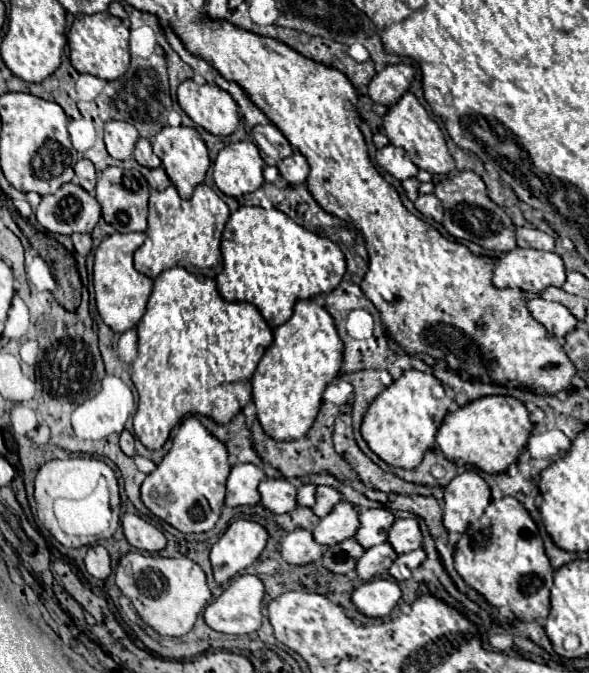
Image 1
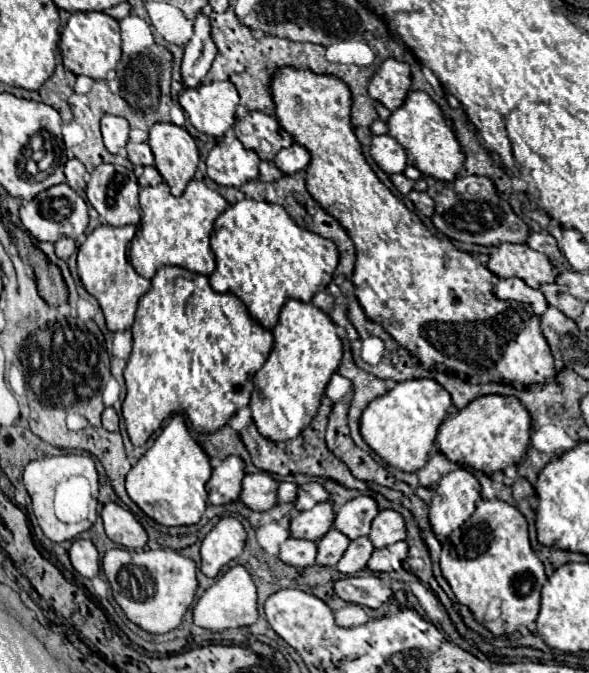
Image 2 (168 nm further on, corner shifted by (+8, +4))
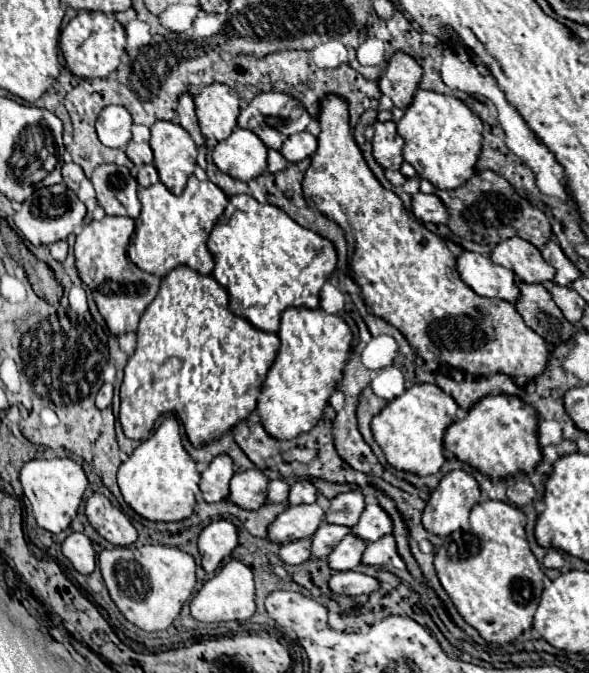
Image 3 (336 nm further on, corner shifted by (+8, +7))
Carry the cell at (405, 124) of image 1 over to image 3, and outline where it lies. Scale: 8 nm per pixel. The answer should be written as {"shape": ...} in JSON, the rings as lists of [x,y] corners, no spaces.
{"shape":[[[419,89],[397,129],[405,139],[403,159],[415,167],[421,179],[427,179],[439,189],[457,189],[475,177],[475,161],[481,155],[483,143],[483,123],[461,99]]]}

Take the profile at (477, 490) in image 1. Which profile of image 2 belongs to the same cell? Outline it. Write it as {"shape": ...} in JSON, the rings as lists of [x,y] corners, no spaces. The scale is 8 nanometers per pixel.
{"shape":[[[457,468],[443,476],[435,486],[429,510],[433,532],[437,536],[449,536],[453,530],[461,528],[475,512],[475,502],[479,498],[481,486],[469,470]]]}

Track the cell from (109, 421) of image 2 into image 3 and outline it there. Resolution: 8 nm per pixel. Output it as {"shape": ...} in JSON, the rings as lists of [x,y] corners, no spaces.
{"shape":[[[105,383],[99,393],[97,393],[97,407],[99,409],[105,409],[105,407],[111,407],[111,399],[113,399],[113,385],[111,383]]]}

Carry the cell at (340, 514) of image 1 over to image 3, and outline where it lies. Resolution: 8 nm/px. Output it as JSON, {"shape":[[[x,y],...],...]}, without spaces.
{"shape":[[[289,505],[267,527],[267,539],[271,543],[289,543],[303,537],[311,537],[323,521],[325,511],[317,505]]]}

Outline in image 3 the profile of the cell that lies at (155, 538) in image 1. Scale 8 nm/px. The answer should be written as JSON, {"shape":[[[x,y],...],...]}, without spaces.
{"shape":[[[93,493],[87,499],[85,517],[91,527],[113,545],[127,547],[137,539],[137,531],[131,521],[101,493]]]}

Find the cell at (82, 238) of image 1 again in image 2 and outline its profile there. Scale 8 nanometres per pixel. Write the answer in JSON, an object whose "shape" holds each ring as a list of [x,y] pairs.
{"shape":[[[61,238],[61,240],[55,242],[55,252],[57,252],[57,256],[63,258],[63,260],[69,258],[75,250],[77,250],[77,244],[75,244],[73,238]]]}

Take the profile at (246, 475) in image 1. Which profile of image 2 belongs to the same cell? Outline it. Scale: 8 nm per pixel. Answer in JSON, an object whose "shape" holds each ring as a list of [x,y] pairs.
{"shape":[[[229,456],[227,460],[223,460],[217,468],[213,468],[211,480],[207,482],[207,494],[209,494],[209,502],[212,505],[227,504],[227,502],[235,502],[241,496],[241,480],[245,476],[245,464],[243,460],[239,460],[239,456]]]}

